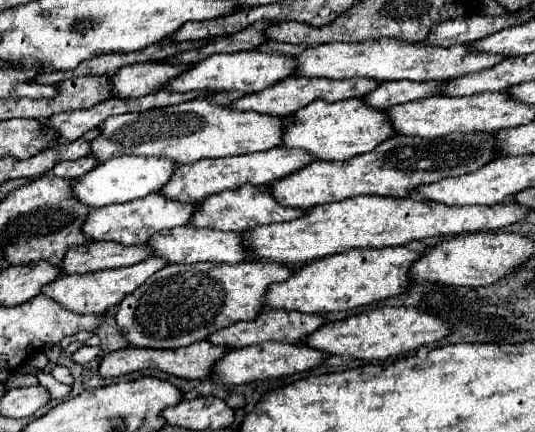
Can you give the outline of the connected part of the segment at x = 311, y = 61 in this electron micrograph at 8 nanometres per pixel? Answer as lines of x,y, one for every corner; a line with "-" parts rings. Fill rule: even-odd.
365,40
365,44
321,44
305,50
297,56
297,74
309,78
375,78
385,80
439,80
447,82
471,72
491,68
505,60
505,56
485,56
485,52
469,52
469,44
431,48
427,44
405,44
403,40

